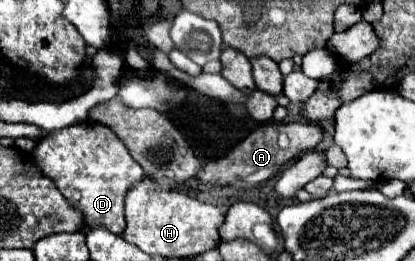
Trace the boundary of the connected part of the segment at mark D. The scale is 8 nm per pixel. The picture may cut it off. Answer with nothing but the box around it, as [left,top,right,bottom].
[32,120,146,234]

